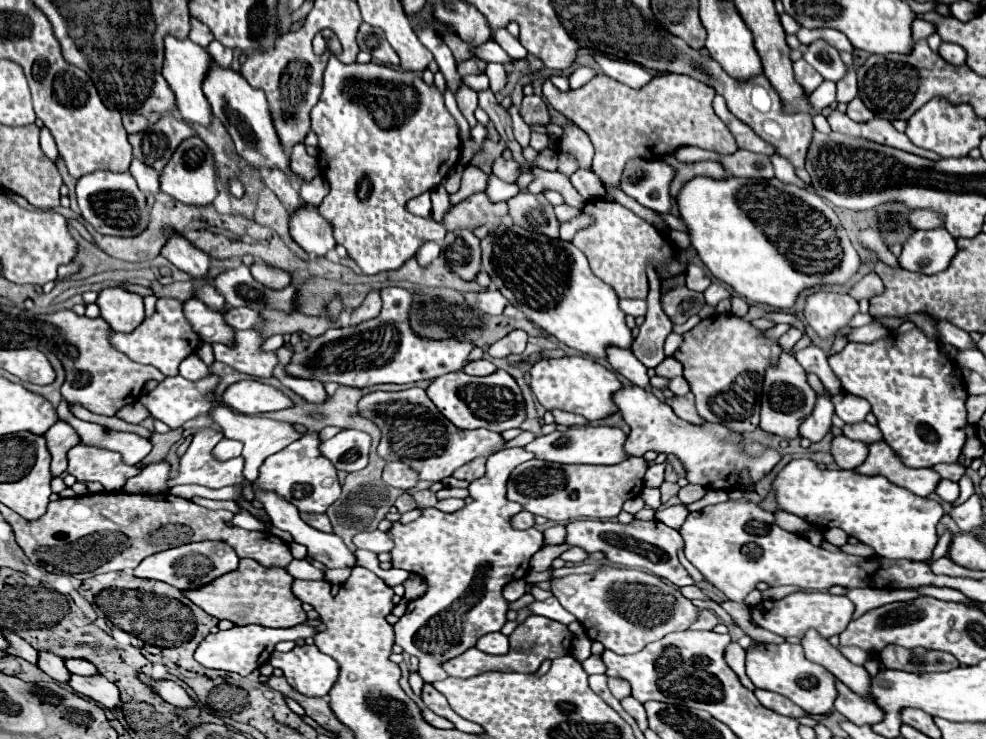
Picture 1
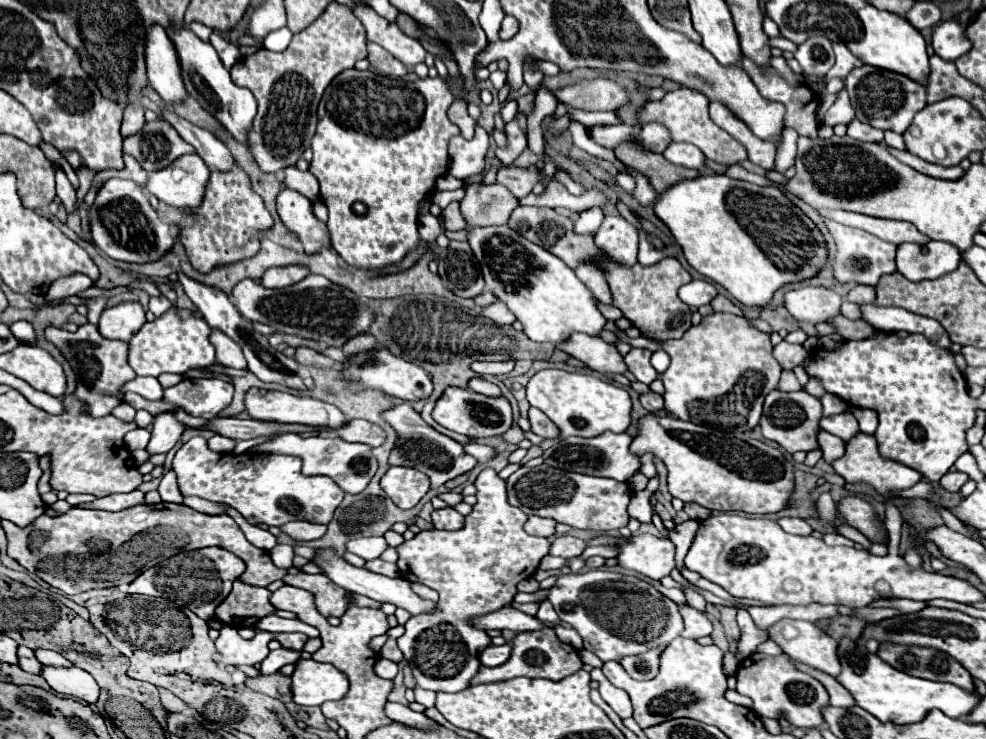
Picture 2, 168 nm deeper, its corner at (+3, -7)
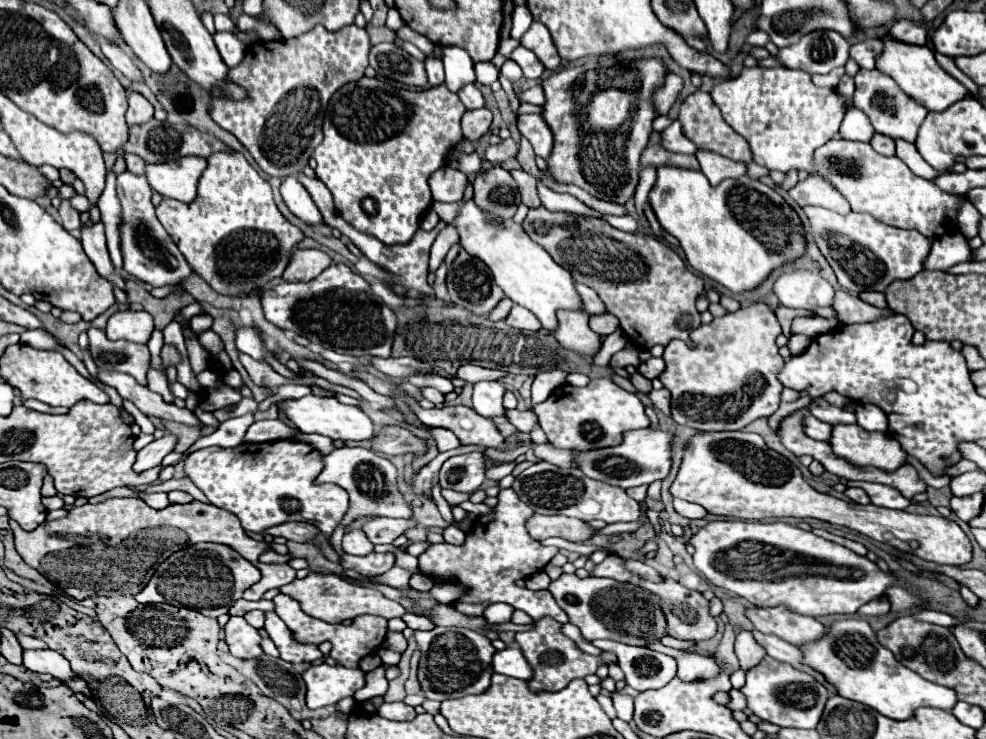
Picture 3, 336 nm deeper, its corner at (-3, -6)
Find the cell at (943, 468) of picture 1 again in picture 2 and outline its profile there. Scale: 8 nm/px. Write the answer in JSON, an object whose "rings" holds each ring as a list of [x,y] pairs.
{"rings":[[[949,471],[949,473],[945,473],[943,477],[941,477],[941,487],[945,489],[945,491],[951,491],[951,493],[955,493],[955,491],[959,491],[965,483],[967,483],[967,479],[969,479],[969,475],[967,473],[961,473],[961,471]]]}

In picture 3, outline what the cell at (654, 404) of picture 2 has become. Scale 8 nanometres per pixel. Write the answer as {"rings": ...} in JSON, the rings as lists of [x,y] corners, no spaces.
{"rings":[[[635,372],[633,376],[631,376],[631,384],[639,390],[639,392],[643,392],[643,394],[649,394],[651,392],[651,380],[647,380],[645,376],[641,376],[639,372]]]}

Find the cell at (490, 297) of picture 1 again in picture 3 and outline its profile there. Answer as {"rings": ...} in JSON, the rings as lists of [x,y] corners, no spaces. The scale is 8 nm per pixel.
{"rings":[[[513,306],[511,312],[507,314],[505,322],[509,326],[513,326],[513,328],[519,328],[519,330],[533,330],[535,332],[535,330],[541,328],[539,320],[527,308],[523,308],[523,306]]]}

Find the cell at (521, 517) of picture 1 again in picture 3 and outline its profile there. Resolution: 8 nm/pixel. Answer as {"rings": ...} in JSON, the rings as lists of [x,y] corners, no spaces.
{"rings":[[[533,514],[527,522],[527,532],[535,540],[545,540],[549,536],[559,536],[569,542],[585,542],[593,536],[593,528],[577,518],[569,516],[543,516]]]}

